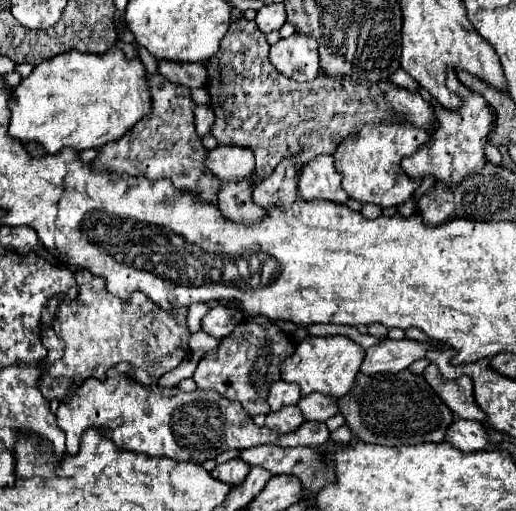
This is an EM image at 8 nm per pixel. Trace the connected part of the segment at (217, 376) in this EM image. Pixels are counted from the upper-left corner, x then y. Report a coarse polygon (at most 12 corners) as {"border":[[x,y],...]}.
{"border":[[246,319],[192,375],[242,403],[270,413],[272,381],[296,351],[292,335]]}

